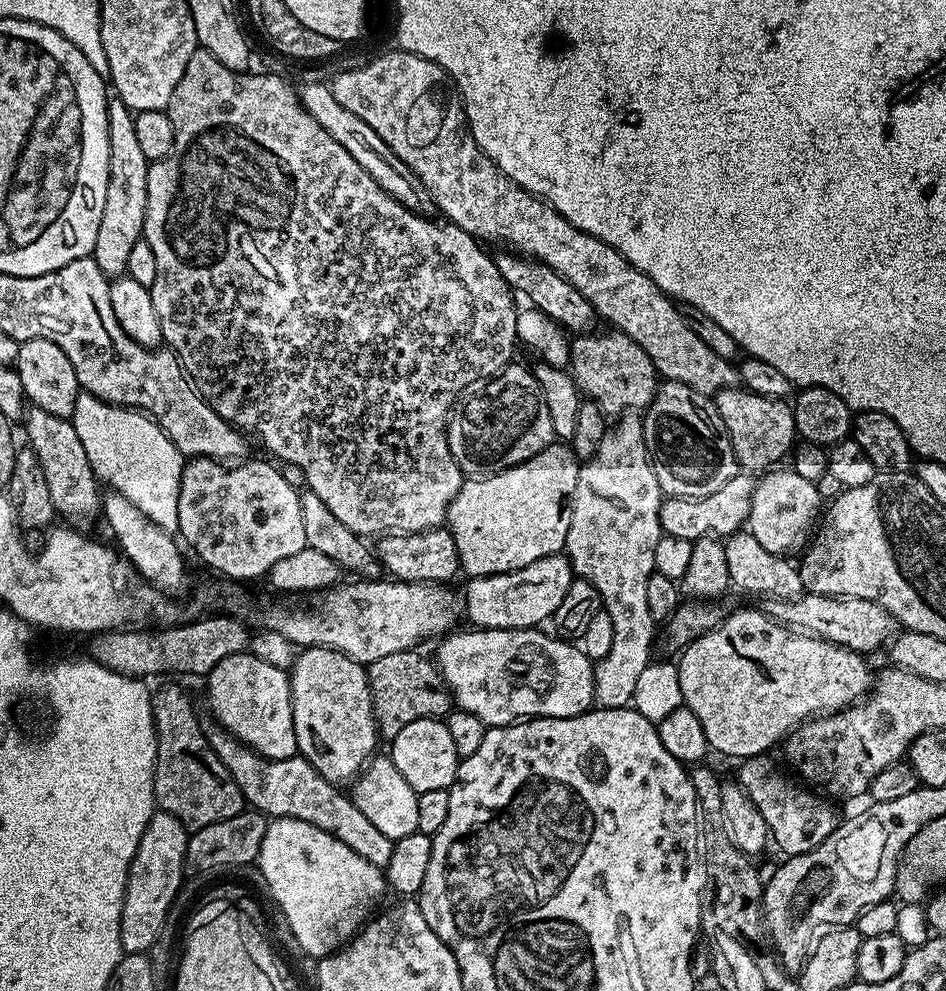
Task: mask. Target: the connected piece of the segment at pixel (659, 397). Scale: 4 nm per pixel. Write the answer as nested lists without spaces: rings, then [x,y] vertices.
[[[664,380],[657,387],[654,398],[643,413],[644,433],[648,457],[652,459],[652,469],[658,478],[658,486],[665,497],[689,496],[703,498],[722,490],[730,478],[738,475],[738,465],[730,434],[718,414],[715,403],[705,393],[694,390],[682,382]]]

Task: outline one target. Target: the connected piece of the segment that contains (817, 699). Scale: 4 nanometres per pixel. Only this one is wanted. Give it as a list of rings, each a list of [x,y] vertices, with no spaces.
[[[744,608],[741,612],[736,612],[733,616],[728,616],[719,621],[716,627],[710,632],[705,632],[693,640],[691,644],[683,649],[684,652],[678,659],[678,682],[682,686],[683,707],[694,710],[698,714],[698,722],[702,722],[702,730],[708,739],[708,747],[713,753],[721,752],[724,756],[740,756],[747,758],[750,756],[762,756],[771,753],[772,747],[779,745],[790,733],[799,728],[805,720],[819,717],[821,714],[831,714],[839,712],[840,709],[849,707],[861,699],[871,689],[874,683],[874,672],[868,669],[868,664],[863,655],[849,648],[838,646],[829,640],[819,639],[811,634],[805,634],[799,630],[793,630],[772,619],[763,611],[755,612],[752,608]]]

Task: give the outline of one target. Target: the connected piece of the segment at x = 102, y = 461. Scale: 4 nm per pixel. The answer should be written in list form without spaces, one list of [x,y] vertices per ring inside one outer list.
[[[81,394],[76,397],[76,405],[70,417],[74,430],[78,430],[78,438],[82,438],[82,446],[86,449],[86,458],[90,458],[90,466],[94,470],[97,481],[111,491],[118,492],[126,498],[150,522],[154,522],[167,532],[175,533],[178,529],[178,490],[182,482],[182,470],[186,458],[170,442],[170,438],[160,429],[151,416],[135,408],[122,408],[118,404],[106,404],[97,396]]]

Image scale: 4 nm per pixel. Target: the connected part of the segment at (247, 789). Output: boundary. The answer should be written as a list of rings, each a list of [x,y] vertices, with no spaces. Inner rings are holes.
[[[201,719],[200,725],[206,734],[206,742],[210,742],[210,750],[218,754],[218,762],[230,770],[230,778],[238,786],[245,801],[263,816],[281,820],[282,818],[298,818],[302,822],[310,822],[310,826],[318,826],[318,830],[326,830],[338,842],[346,842],[354,854],[366,858],[366,862],[375,868],[384,870],[390,862],[393,840],[386,838],[382,830],[378,830],[354,806],[351,795],[344,796],[337,785],[332,784],[318,770],[314,770],[311,762],[297,754],[281,760],[267,760],[252,751],[240,740],[234,738],[225,728],[220,727],[215,719]]]

